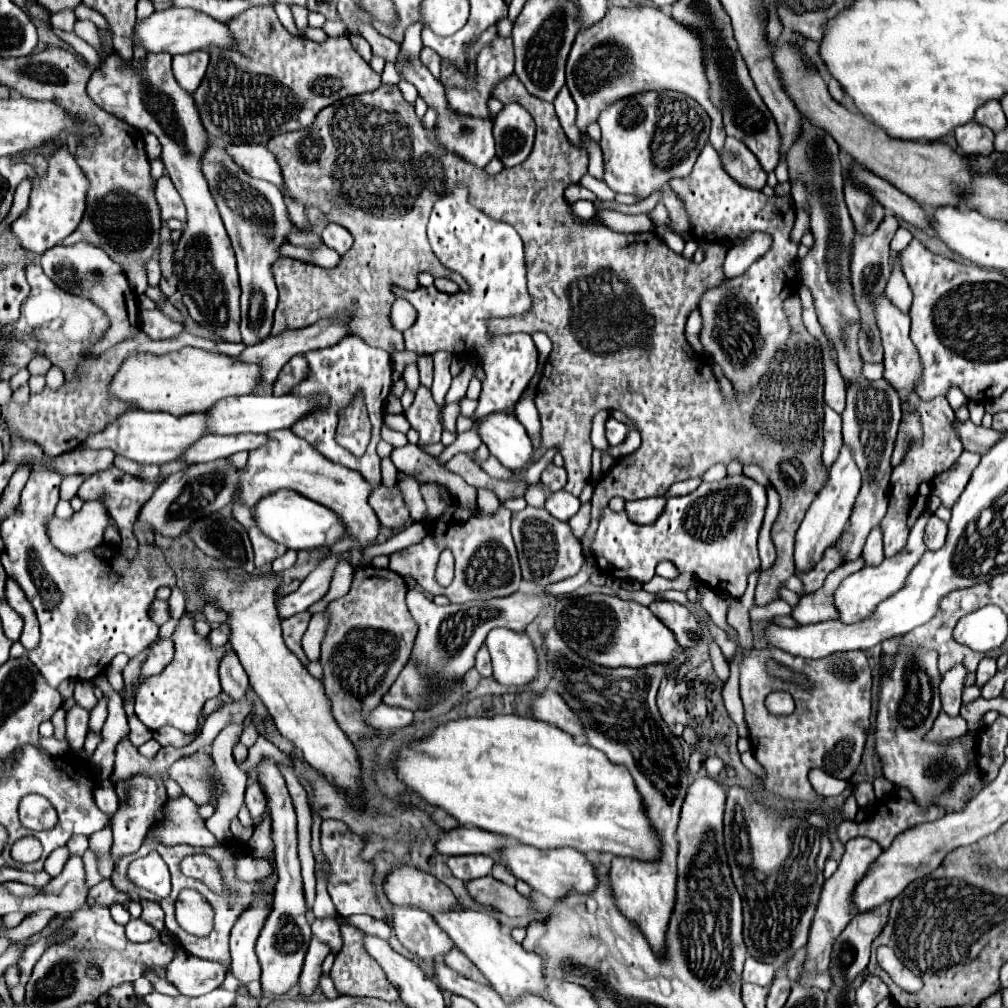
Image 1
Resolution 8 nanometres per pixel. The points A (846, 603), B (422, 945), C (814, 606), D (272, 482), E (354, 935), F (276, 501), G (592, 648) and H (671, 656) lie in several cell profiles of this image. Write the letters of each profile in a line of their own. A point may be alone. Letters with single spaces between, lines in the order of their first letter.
A
B
C
D
E
F
G H

